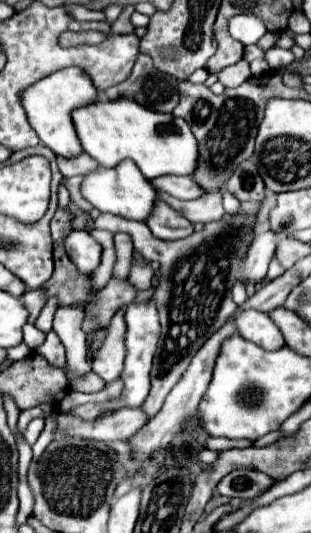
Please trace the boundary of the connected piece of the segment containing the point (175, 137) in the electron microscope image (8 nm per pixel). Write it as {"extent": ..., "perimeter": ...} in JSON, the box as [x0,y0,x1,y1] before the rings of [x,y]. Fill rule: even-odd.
{"extent":[71,98,197,180],"perimeter":[[[105,98],[97,100],[97,104],[91,102],[75,108],[71,118],[83,150],[97,160],[99,166],[113,168],[117,162],[131,158],[147,180],[165,174],[193,174],[197,162],[197,140],[189,124],[173,114],[147,110],[129,98]]]}

